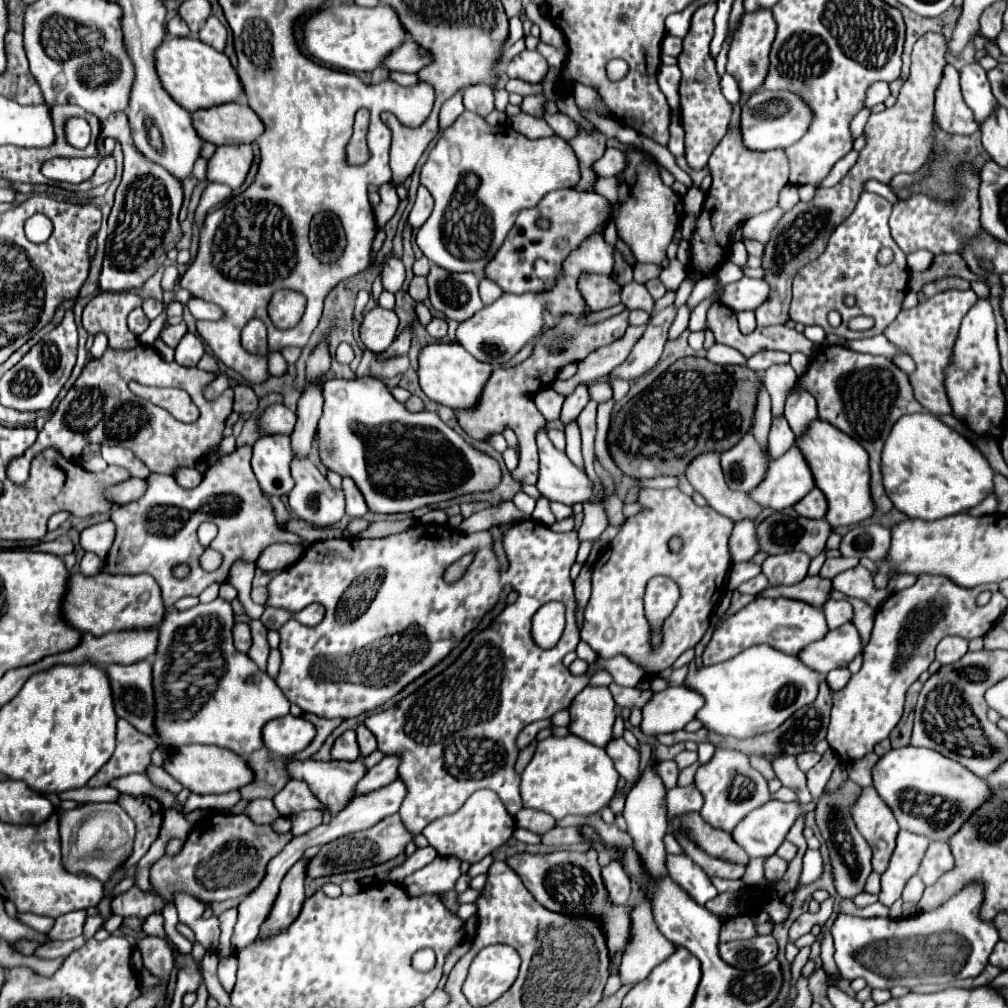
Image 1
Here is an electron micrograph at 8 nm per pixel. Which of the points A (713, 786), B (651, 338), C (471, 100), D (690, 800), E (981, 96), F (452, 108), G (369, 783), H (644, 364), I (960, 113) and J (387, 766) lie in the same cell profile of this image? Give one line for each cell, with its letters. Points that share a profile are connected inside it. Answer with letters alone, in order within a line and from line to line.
A
B H
C
D
E
F
G J
I

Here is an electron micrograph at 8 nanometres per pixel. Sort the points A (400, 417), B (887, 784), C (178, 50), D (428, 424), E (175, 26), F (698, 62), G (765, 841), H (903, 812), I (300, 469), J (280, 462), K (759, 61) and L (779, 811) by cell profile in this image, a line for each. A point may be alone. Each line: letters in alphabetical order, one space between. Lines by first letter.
A D
B H
C
E
F
G L
I
J
K

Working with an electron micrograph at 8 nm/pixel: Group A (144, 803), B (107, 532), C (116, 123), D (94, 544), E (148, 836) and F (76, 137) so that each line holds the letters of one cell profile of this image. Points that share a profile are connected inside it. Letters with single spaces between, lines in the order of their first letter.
A E
B D
C
F

